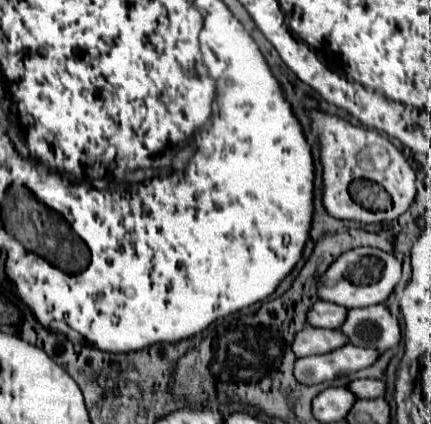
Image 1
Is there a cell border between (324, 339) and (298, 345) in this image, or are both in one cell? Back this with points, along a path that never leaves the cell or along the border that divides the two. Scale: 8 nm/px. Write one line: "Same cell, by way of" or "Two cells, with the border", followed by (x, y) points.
Same cell, by way of (311, 344)

